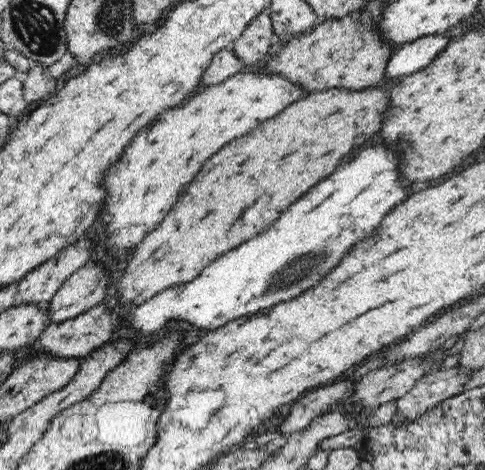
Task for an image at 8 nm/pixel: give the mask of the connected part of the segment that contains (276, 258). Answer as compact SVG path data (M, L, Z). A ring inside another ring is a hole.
M378 142L374 148L362 150L350 164L340 166L332 176L316 184L308 194L304 194L283 212L268 230L213 260L192 282L160 291L160 294L149 298L148 302L137 306L130 316L129 325L138 332L140 338L162 334L172 320L188 322L199 330L210 332L236 317L268 310L318 284L352 246L376 234L382 218L392 208L410 197L408 187L402 188L398 180L398 156Z

